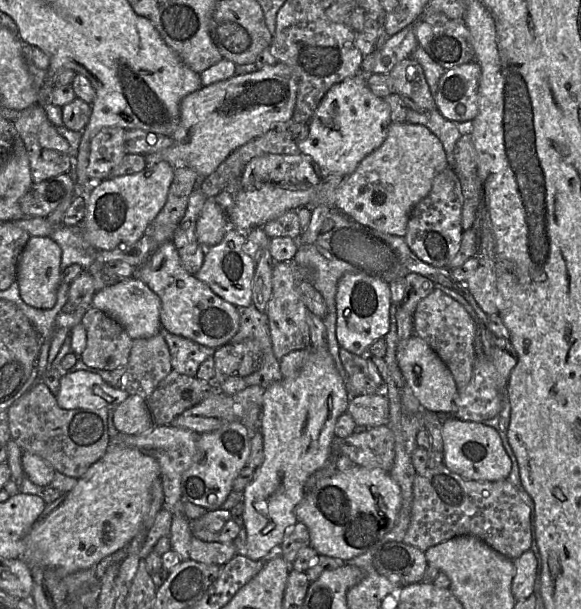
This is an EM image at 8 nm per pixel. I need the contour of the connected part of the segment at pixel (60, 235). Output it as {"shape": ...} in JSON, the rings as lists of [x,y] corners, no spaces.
{"shape":[[[82,224],[73,227],[60,225],[51,234],[52,238],[61,249],[61,269],[72,264],[79,264],[84,270],[91,266],[95,250],[85,240]]]}

